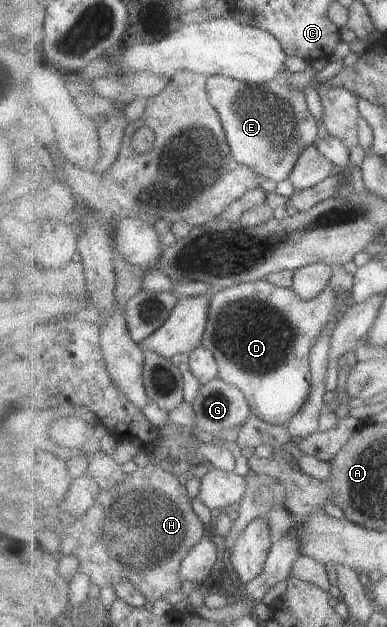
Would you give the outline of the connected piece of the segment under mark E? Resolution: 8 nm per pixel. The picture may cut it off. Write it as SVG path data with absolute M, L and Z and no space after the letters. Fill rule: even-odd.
M282 69L271 83L254 85L217 74L209 77L207 87L238 161L276 183L292 176L303 152L319 139L319 124L311 113L306 93L291 85L291 75L288 69Z

